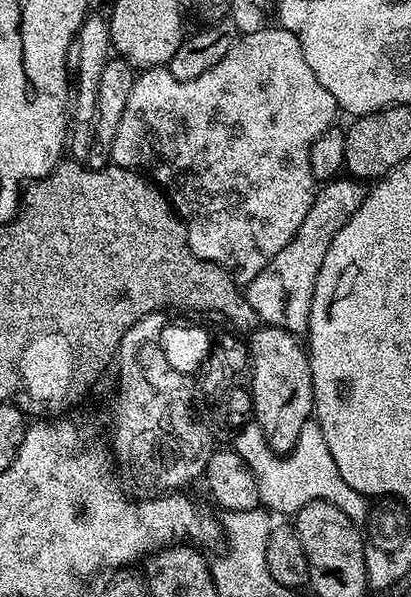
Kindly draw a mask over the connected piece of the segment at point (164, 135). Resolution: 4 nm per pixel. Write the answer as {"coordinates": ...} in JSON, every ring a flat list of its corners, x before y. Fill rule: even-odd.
{"coordinates":[[271,24,267,30,254,30,251,34,245,34,234,39,232,48,228,48,228,56,224,56,220,64,208,68,204,76,196,76,196,80,181,82,166,68,141,71,132,84,124,116,120,120,120,128,116,128,116,140,112,140,110,145,110,162,113,165,149,176,170,199,170,205,186,223,188,244,194,255,224,268,239,284,251,282,270,263,272,256,276,256,276,252,280,252,280,248,284,248,284,244,288,244,288,240,296,236,296,228,300,228,304,216,308,216,308,208,312,208,316,193,312,168,308,164,308,152,312,152,316,136,320,136,320,132,324,132,329,126,335,125,334,114,339,113,336,100,332,100,332,92,328,92,328,88,324,88,320,80,316,80,312,68,308,68,308,60,304,60,300,40,296,40,294,33]]}

